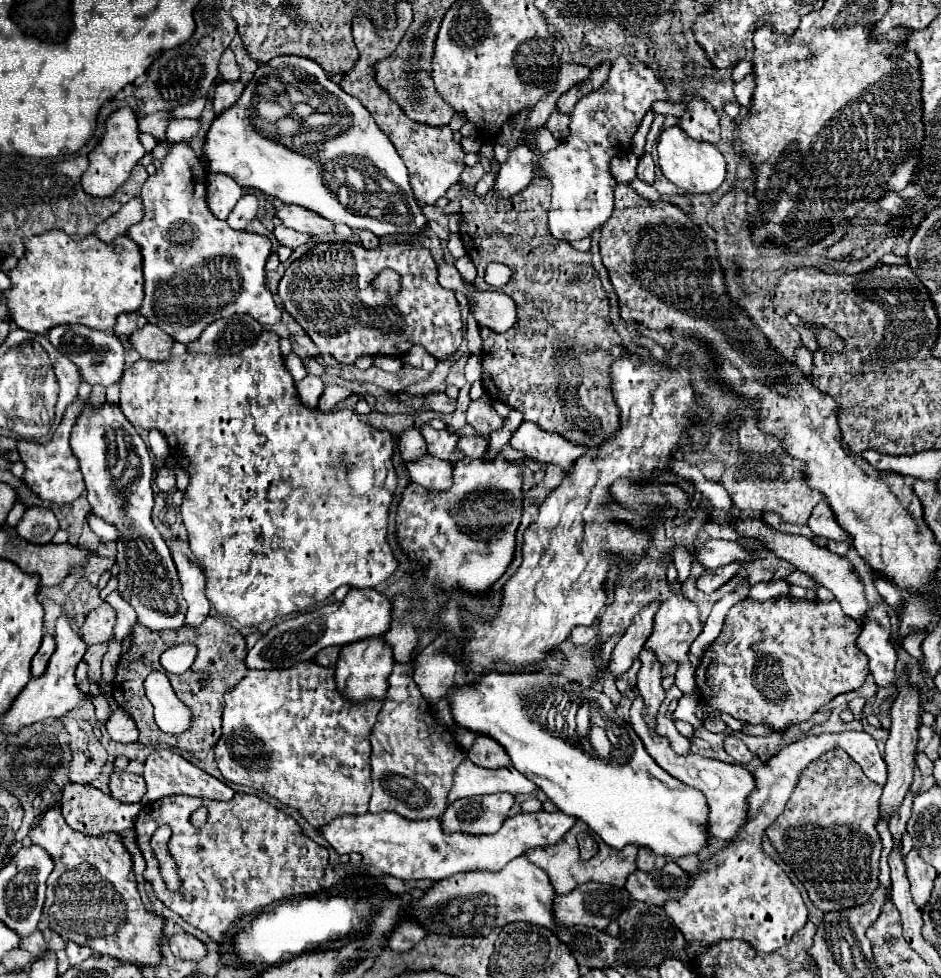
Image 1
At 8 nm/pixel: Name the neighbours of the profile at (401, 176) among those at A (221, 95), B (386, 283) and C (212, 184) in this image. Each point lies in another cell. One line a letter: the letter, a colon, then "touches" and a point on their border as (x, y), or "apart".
A: touches (233, 103)
B: apart
C: touches (229, 178)

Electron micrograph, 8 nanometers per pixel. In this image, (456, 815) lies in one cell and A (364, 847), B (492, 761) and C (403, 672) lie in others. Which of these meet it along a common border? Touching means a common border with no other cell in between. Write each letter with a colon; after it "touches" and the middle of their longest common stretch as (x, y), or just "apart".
A: touches (469, 833)
B: apart
C: touches (444, 811)

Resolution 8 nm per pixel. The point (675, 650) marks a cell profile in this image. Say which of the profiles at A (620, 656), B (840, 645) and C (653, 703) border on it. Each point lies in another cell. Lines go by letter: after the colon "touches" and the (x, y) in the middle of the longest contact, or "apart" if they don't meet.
A: touches (653, 624)
B: touches (695, 680)
C: touches (654, 655)

